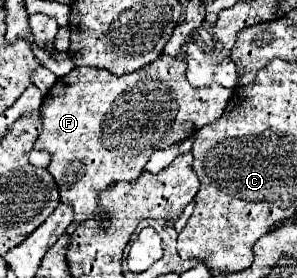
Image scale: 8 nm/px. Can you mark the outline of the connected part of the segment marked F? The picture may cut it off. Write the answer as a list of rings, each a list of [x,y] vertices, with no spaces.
[[[161,55],[155,63],[149,63],[147,67],[121,77],[95,67],[75,67],[69,75],[61,77],[43,101],[43,131],[35,141],[35,149],[45,149],[51,153],[49,173],[59,185],[61,203],[73,207],[73,223],[79,225],[87,219],[95,219],[101,223],[103,229],[107,229],[109,219],[99,207],[99,195],[119,181],[131,183],[139,179],[143,165],[153,151],[181,143],[193,137],[199,127],[205,127],[219,119],[229,103],[231,93],[231,89],[225,89],[219,83],[207,87],[189,85],[185,77],[185,59],[169,55]]]

